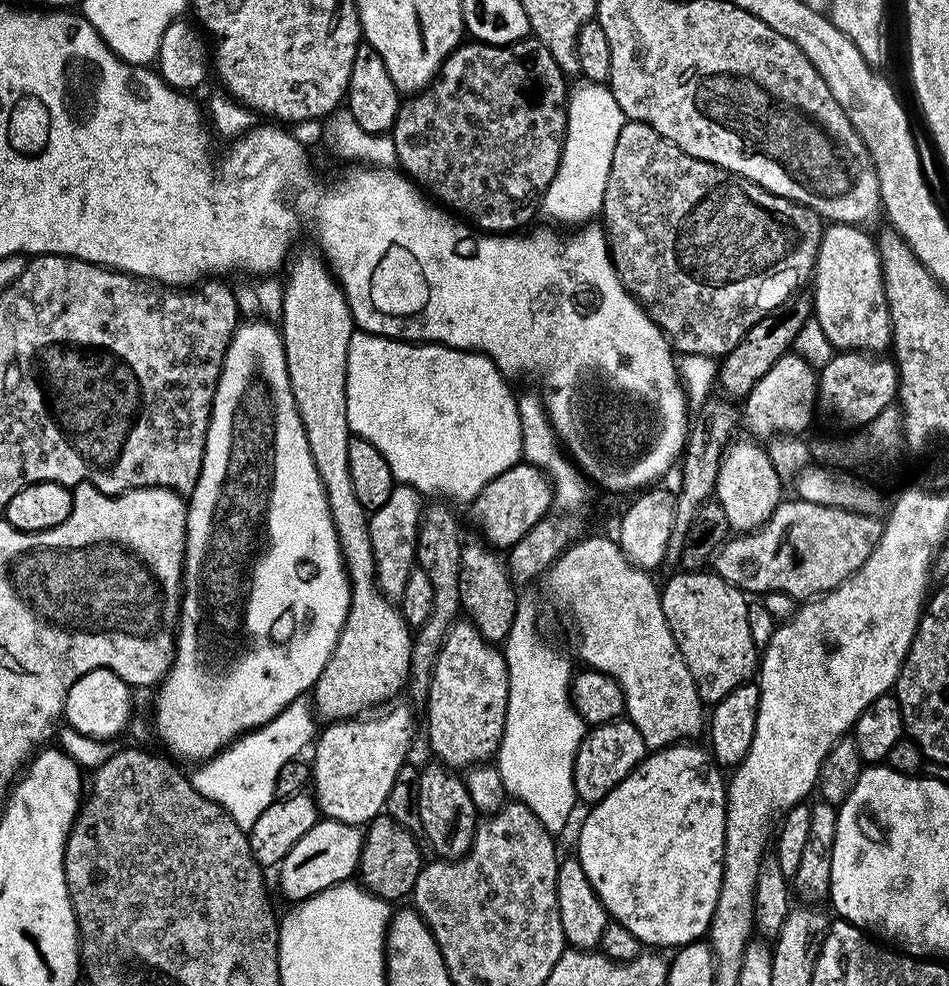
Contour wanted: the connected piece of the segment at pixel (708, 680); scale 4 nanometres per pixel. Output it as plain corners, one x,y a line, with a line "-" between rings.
680,570
677,573
662,584
662,614
666,614
666,622
678,642
678,650
682,650
682,658
694,678
701,701
715,706
719,700
726,698
726,694
749,683
758,672
758,649
754,638
750,638
750,622
746,619
750,600
739,588
716,575
715,571

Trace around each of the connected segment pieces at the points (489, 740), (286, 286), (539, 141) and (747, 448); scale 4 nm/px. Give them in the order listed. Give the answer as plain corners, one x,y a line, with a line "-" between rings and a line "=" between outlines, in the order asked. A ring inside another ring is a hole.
467,618
457,619
446,634
446,642
433,662
428,680
428,744
439,763
453,770
469,770
483,765
497,755
508,709
508,667
504,653
489,644
=
319,255
316,256
300,256
296,261
293,259
291,261
292,269
290,269
291,264
287,269
287,272
289,271
288,281
285,279
282,284
282,321
284,320
282,335
284,337
284,353
286,354
286,370
290,374
290,390
294,394
294,402
298,406
298,418
302,418
302,426
306,430
306,442
310,446
310,454
314,458
318,478
322,480
332,521
336,527
340,552
344,555
348,579
352,586
352,604
348,608
344,629
340,631
340,637
334,646
330,662
322,670
314,689
315,711
320,716
324,715
325,721
335,722
351,720
377,706
387,705
392,700
391,696
396,696
403,690
404,683
408,680
408,671
413,671
414,668
412,663
414,636
404,621
399,607
380,591
376,578
374,552
370,546
366,511
359,504
357,495
354,494
350,478
350,460
347,458
350,433
346,418
346,358
350,350
350,338
354,331
352,311
331,268
=
535,38
516,40
512,44
461,43
459,48
453,50
446,57
435,80
423,92
409,95
397,110
397,118
390,131
396,151
396,164
429,197
435,198
445,209
451,210
457,217
463,218
469,225
479,229
481,233
515,233
517,230
523,229
520,228
523,224
530,223
535,218
536,212
538,216
546,190
550,186
550,182
554,182
554,174
558,174
558,162
562,158
562,146
568,121
568,93
570,91
569,81
564,80
567,80
566,74
560,69
558,62
554,62
550,50
546,50
546,46
542,46
542,42
=
733,439
728,447
725,448
724,453
720,455
720,465
718,466
716,490
714,493
716,503
722,506
722,510
726,514
726,523
728,523
729,529
736,534
751,532
759,528
760,525
772,517
773,510
778,507
782,499
782,493
780,493
782,479
777,470
774,470
774,466
771,465
767,451
761,446
759,448
756,445
759,443
755,439
747,439

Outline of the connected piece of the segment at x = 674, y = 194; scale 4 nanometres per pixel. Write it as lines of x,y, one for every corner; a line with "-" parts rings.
628,120
624,123
622,134
618,134
618,143
614,145
614,158
610,162
610,178
606,178
603,216
602,227
608,238
612,265
615,266
628,293
643,306
650,319
664,331
664,335
668,337
668,343
677,353
685,356
706,355
713,358
725,357
728,352
738,346
739,340
755,323
764,316
771,316
777,310
783,309
793,299
795,288
803,280
805,283
815,269
816,255
820,249
826,227
825,221
814,210
793,200
782,198
778,194
770,194
770,190
766,190
746,178
734,176
724,168
686,154
677,144
662,138
662,134
658,134
658,130
637,120

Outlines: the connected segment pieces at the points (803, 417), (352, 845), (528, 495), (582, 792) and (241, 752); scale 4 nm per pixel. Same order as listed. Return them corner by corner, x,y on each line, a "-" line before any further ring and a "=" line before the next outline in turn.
794,354
784,355
776,362
743,401
742,424
749,428
751,435
756,438
775,437
777,434
800,434
812,420
812,415
817,415
818,401
816,399
816,385
818,372
811,368
800,356
=
317,819
316,825
294,842
294,850
290,850
290,854
286,854
284,861
278,865
281,890
293,902
299,902
309,900
330,886
351,881
360,867
363,845
364,832
357,825
=
527,462
516,464
489,482
470,505
473,520
480,524
481,536
491,547
507,550
518,542
526,531
549,515
553,507
551,481
541,471
=
627,718
589,727
585,731
584,741
578,746
573,766
573,786
577,801
584,803
585,800
585,805
591,806
606,798
606,794
621,784
649,752
638,726
631,724
=
298,699
294,703
290,703
263,727
253,729
251,732
245,732
239,738
232,741
223,752
216,753
210,760
203,761
199,765
200,768
196,773
191,773
190,779
192,785
198,790
198,794
202,794
206,798
210,798
210,802
218,802
218,806
222,806
222,810
226,810
230,814
230,818
234,818
234,822
238,822
238,826
245,830
251,830
254,822
258,822
258,818
262,814
262,810
266,810
273,804
274,797
277,795
276,783
280,780
280,771
303,750
304,747
313,743
316,729
314,730
314,718
316,719
313,707
305,703
305,699

